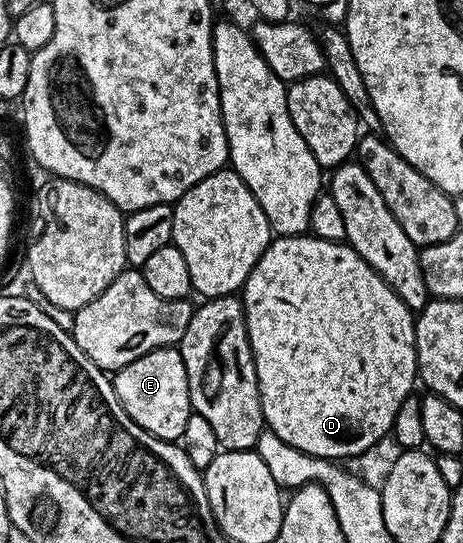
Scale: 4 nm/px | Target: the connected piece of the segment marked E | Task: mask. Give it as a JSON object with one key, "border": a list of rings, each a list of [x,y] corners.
{"border":[[[166,348],[163,350],[152,350],[139,360],[127,364],[122,370],[116,371],[111,378],[113,391],[123,404],[127,416],[139,424],[141,430],[147,431],[153,438],[160,438],[163,442],[176,443],[184,439],[186,430],[190,429],[189,414],[191,418],[191,407],[189,405],[189,367],[185,365],[185,358],[180,349]]]}

